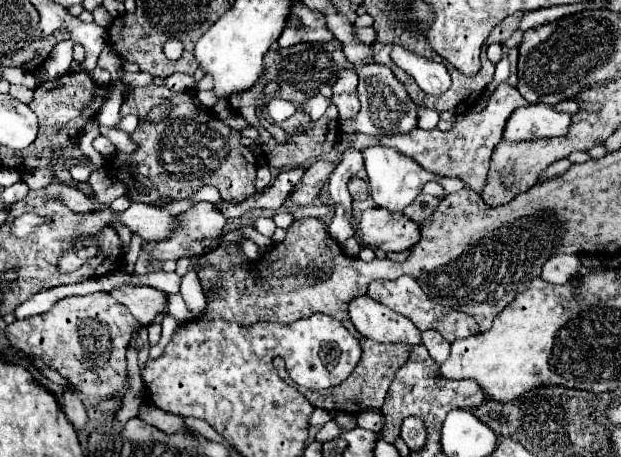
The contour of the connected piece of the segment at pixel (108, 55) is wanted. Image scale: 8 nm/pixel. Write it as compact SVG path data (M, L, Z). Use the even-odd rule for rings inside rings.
M106 47L98 57L98 65L102 69L110 71L112 75L118 75L118 65L122 65L122 59L112 51L112 47Z

